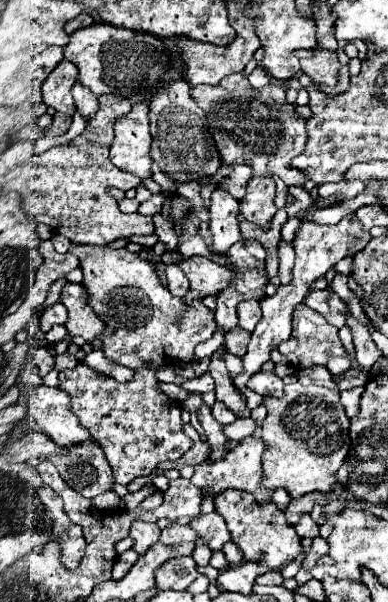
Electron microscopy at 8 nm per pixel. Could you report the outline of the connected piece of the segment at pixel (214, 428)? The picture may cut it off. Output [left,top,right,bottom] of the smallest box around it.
[199,405,229,463]

